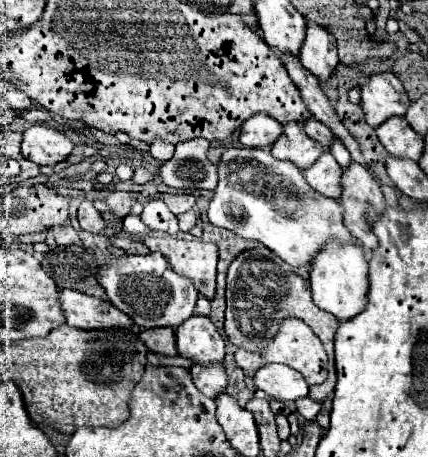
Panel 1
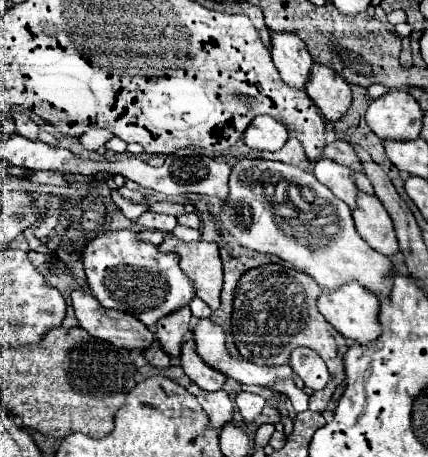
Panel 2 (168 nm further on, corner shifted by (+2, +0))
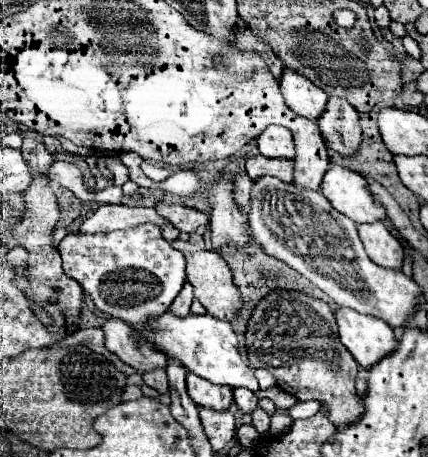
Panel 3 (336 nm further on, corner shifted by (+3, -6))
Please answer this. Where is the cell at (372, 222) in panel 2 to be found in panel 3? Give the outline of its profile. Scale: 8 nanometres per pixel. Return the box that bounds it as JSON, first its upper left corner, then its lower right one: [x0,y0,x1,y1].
[358,222,404,270]

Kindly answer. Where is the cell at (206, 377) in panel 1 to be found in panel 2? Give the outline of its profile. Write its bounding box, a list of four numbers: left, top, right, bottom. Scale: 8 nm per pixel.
[187,384,233,430]

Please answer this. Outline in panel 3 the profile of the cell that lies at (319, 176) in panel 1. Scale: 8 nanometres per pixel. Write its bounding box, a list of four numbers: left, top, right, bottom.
[320,166,386,224]

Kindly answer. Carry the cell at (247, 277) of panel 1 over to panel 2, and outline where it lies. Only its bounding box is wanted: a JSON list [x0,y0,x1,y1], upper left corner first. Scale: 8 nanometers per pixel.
[233,266,351,412]

